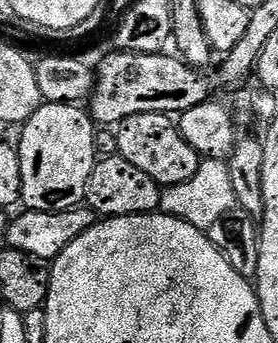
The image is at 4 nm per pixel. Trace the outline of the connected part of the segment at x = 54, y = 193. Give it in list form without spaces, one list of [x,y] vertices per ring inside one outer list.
[[[44,102],[42,107],[22,124],[23,136],[17,142],[23,182],[22,202],[33,211],[64,211],[78,207],[87,198],[89,177],[97,162],[97,124],[82,106],[73,103]]]

